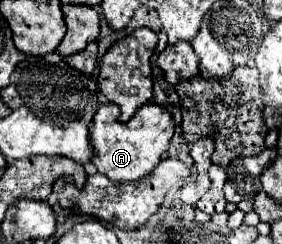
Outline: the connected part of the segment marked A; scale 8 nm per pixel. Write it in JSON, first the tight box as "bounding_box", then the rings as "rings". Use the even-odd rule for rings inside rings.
{"bounding_box":[90,104,174,182],"rings":[[[102,104],[92,118],[90,140],[94,148],[92,164],[112,182],[132,182],[154,170],[154,166],[164,158],[170,138],[174,136],[172,114],[158,104],[142,106],[130,122],[118,122],[118,110],[114,104]]]}

